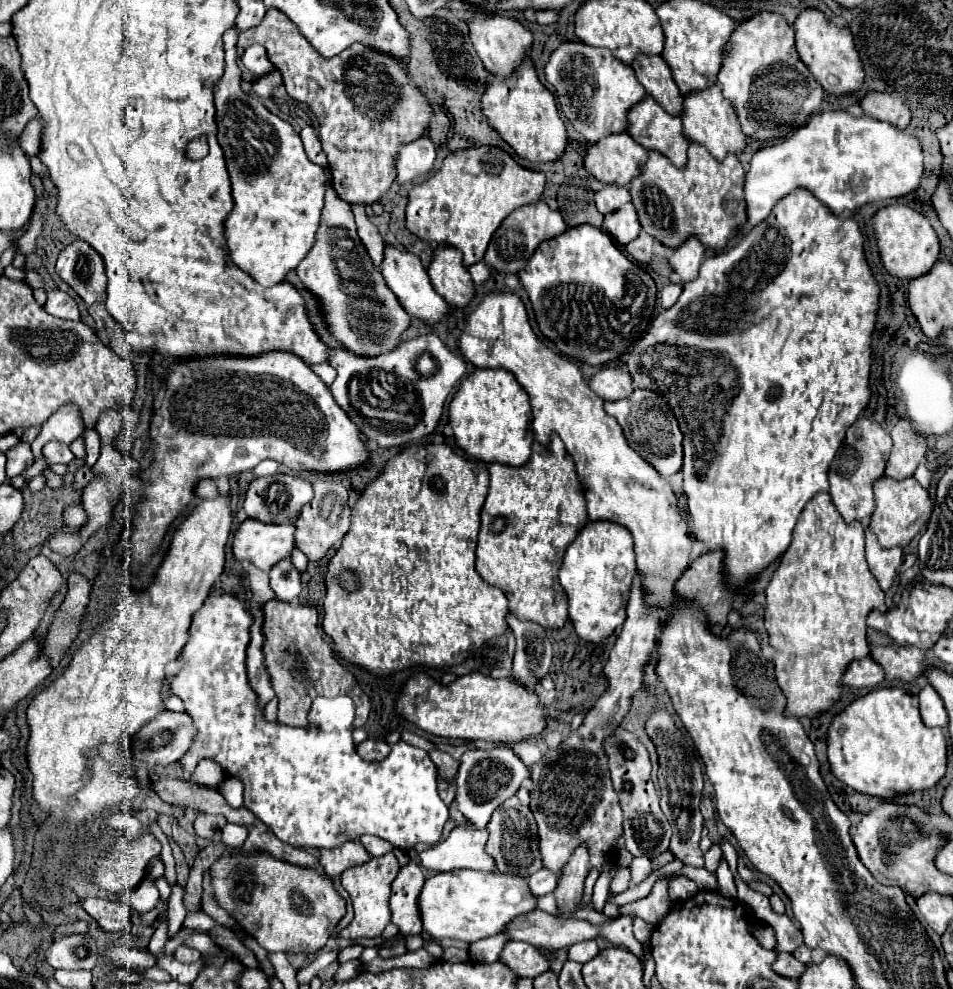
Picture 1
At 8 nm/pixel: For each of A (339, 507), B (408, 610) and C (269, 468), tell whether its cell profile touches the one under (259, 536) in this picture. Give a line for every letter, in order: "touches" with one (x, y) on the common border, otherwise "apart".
A: touches (294, 535)
B: apart
C: apart

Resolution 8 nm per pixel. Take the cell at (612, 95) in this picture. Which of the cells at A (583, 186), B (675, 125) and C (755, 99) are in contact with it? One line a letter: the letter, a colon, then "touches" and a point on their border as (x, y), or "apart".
A: apart
B: touches (629, 110)
C: apart

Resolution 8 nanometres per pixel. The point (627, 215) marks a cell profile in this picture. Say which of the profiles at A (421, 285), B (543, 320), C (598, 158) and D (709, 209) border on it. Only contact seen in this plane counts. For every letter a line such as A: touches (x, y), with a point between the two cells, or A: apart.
A: apart
B: touches (611, 237)
C: apart
D: touches (636, 215)

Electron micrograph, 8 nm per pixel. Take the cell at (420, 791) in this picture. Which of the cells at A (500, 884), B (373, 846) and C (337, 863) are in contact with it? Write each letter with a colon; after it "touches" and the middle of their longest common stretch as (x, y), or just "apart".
A: apart
B: touches (378, 837)
C: touches (339, 844)

